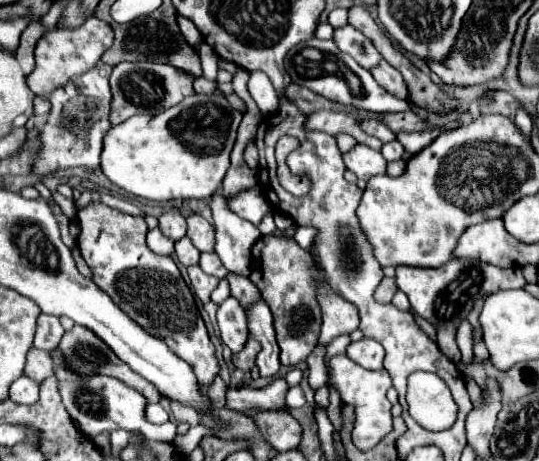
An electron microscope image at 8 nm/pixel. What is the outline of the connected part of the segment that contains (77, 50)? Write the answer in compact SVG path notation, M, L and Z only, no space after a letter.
M91 16L81 28L75 28L75 30L55 28L55 30L43 34L35 48L35 70L27 76L29 90L50 102L53 90L65 86L71 78L83 76L85 72L89 72L99 62L103 52L107 48L111 48L111 44L113 44L111 26L95 16Z

